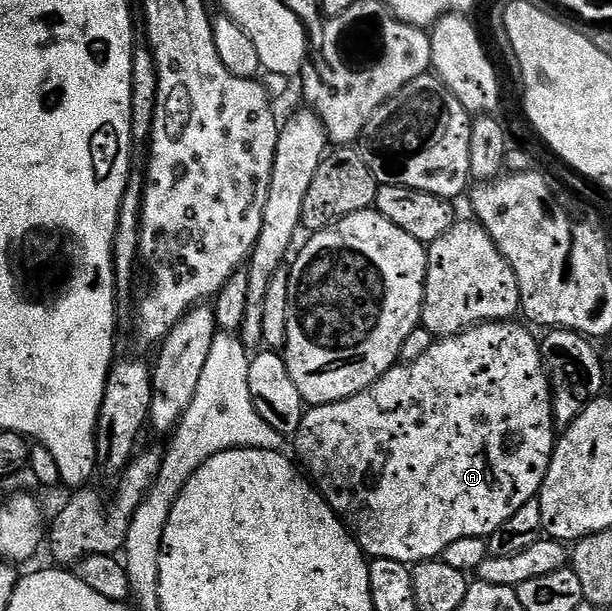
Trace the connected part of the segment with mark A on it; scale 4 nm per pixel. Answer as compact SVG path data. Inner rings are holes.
M490 321L466 329L464 333L434 340L433 346L423 351L419 359L394 364L393 368L388 369L371 387L342 401L314 405L306 412L295 434L298 457L296 460L317 492L345 522L362 553L373 559L395 559L410 567L418 561L431 561L440 558L444 554L441 552L451 548L456 541L465 541L468 537L492 538L501 526L509 522L511 515L519 511L519 507L523 507L540 494L545 473L549 470L549 461L553 458L555 444L553 394L547 369L543 364L542 346L524 329L524 324L513 324L517 323Z

